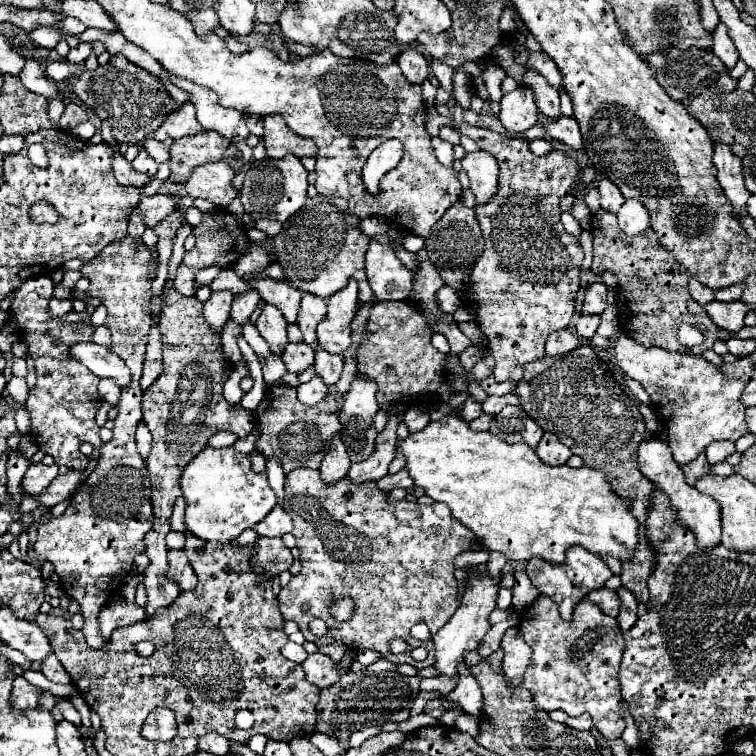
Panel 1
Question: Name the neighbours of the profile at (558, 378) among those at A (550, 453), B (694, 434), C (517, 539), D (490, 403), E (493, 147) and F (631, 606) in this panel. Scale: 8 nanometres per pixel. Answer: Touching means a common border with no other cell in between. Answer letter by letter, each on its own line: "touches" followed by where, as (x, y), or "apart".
A: touches (560, 440)
B: touches (619, 366)
C: touches (623, 499)
D: touches (517, 397)
E: touches (525, 364)
F: touches (631, 593)

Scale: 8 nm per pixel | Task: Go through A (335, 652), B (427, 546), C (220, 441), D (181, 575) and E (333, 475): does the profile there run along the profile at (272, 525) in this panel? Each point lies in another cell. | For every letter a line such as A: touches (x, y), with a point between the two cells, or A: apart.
A: apart
B: touches (289, 517)
C: apart
D: apart
E: apart

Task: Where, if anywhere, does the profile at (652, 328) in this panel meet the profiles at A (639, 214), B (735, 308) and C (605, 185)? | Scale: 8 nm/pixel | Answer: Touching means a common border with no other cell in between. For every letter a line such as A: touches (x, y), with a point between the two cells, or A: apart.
A: touches (625, 232)
B: touches (713, 321)
C: touches (609, 211)

